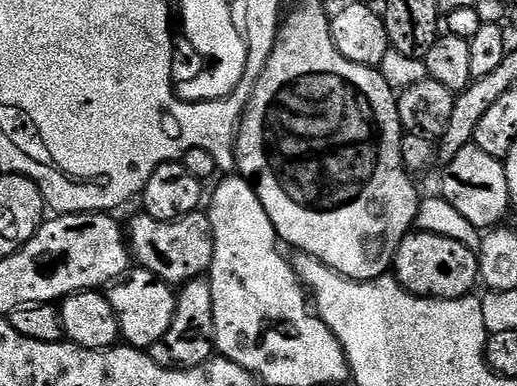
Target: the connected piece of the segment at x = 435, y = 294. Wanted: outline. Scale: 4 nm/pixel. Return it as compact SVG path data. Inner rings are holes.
M415 229L399 242L399 247L395 251L393 277L399 282L400 287L421 299L466 299L474 292L471 290L475 286L478 288L481 283L479 256L465 245L461 245L461 241L453 241L449 237L441 237L437 233Z

